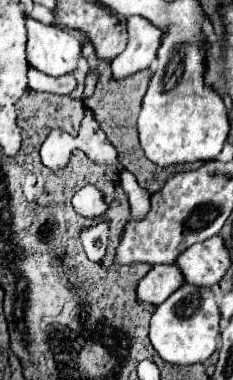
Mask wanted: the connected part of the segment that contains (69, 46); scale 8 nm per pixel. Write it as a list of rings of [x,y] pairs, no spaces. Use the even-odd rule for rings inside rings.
[[[32,17],[26,19],[26,27],[26,59],[34,69],[52,77],[74,73],[82,53],[82,43],[76,37],[72,37],[66,29],[44,25]]]

